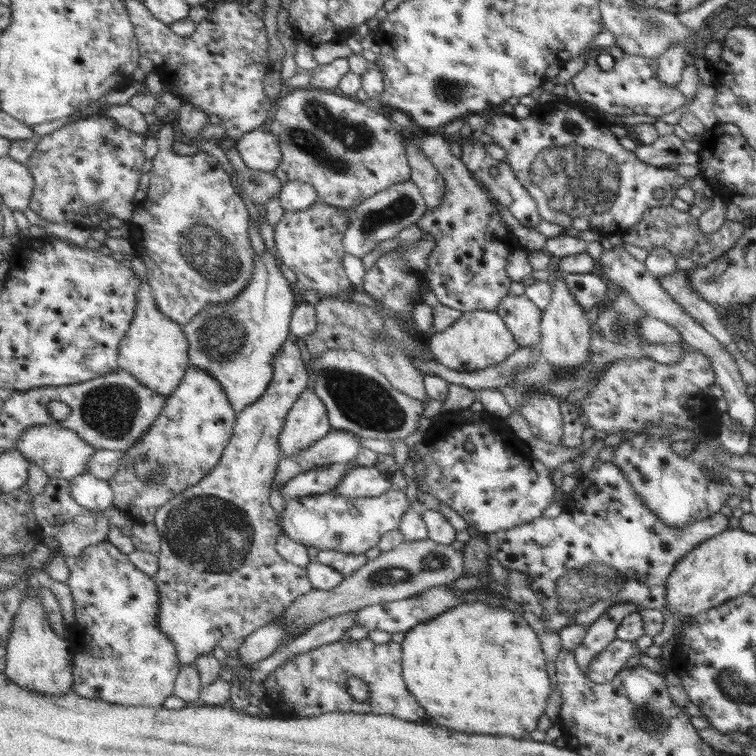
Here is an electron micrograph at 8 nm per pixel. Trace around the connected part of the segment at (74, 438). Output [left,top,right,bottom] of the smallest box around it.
[16,424,98,481]

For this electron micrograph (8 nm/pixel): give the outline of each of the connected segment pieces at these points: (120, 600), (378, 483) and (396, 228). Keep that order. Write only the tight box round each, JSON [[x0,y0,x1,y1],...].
[[67,540,182,707],[333,466,391,499],[344,179,427,258]]

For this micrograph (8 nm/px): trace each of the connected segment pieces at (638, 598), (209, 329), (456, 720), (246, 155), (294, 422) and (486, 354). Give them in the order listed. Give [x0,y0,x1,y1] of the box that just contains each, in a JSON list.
[[487,460,727,632],[184,249,297,413],[402,602,551,739],[236,127,283,172],[281,389,333,455],[427,310,520,372]]

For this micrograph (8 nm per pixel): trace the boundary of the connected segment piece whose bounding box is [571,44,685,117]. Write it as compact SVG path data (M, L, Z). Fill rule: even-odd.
M615 44L615 70L601 70L594 53L586 59L585 66L571 80L579 98L603 112L614 116L647 114L660 117L685 105L685 98L675 87L667 87L665 83L659 82L658 75L654 73L656 68L655 58L625 54Z

